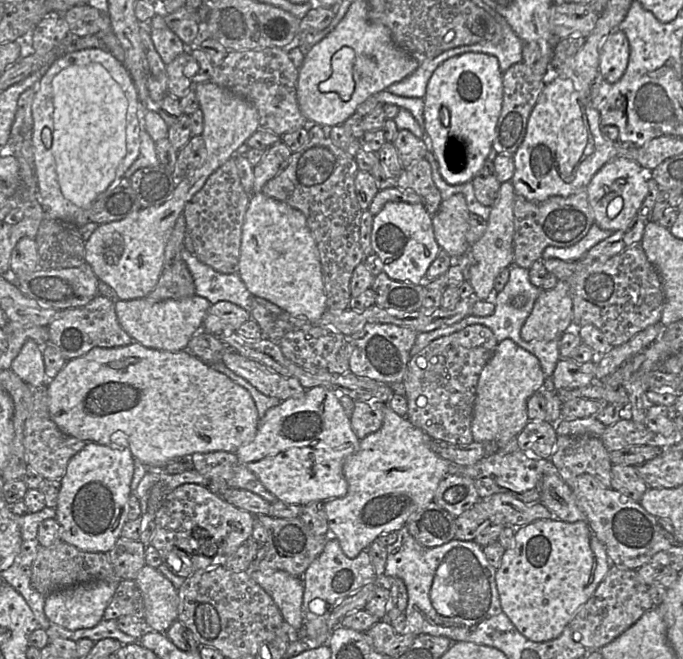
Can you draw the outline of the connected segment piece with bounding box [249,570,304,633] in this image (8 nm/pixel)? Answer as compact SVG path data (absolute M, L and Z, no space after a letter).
M258 570L249 572L250 577L273 599L284 620L299 632L303 629L303 577L292 576L286 571L264 573Z

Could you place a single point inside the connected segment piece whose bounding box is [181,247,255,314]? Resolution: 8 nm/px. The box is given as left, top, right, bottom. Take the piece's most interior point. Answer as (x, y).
(214, 286)

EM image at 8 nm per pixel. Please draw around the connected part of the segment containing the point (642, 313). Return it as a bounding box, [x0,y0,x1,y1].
[543,243,664,347]

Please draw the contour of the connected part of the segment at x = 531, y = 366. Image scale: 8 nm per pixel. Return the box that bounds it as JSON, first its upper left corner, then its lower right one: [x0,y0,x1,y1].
[471,338,544,448]

